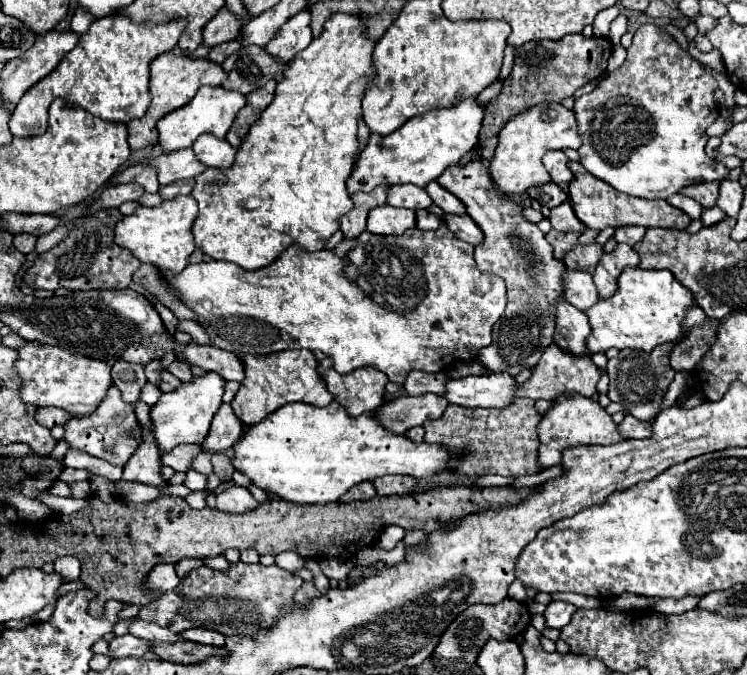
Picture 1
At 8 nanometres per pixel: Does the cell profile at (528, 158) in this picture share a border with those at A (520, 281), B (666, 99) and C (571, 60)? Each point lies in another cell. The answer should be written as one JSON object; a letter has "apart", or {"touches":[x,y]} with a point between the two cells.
{"A":{"touches":[493,183]},"B":{"touches":[577,129]},"C":{"touches":[515,117]}}

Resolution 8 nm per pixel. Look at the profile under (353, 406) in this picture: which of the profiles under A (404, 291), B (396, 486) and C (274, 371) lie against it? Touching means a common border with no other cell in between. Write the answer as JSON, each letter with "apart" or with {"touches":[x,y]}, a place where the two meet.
{"A":{"touches":[353,369]},"B":"apart","C":{"touches":[321,377]}}

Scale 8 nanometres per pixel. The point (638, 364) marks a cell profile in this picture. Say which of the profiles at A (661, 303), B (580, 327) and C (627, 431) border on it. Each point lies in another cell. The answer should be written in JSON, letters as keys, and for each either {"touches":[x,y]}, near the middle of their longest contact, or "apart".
{"A":{"touches":[651,349]},"B":"apart","C":{"touches":[637,419]}}

